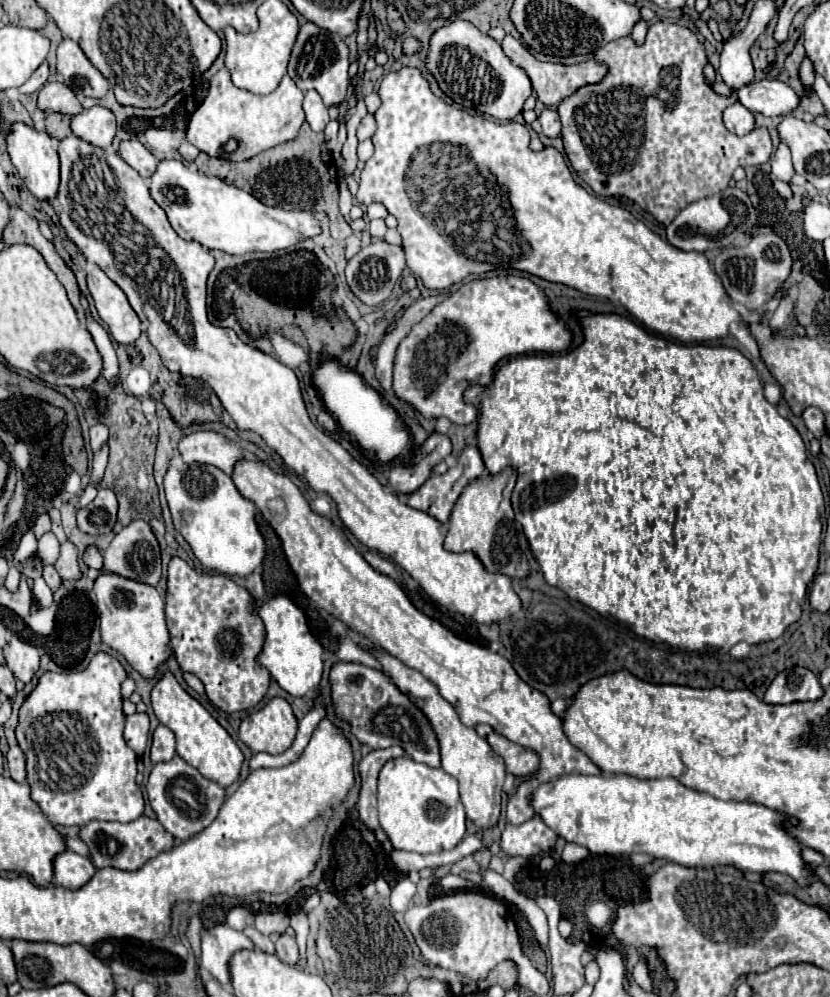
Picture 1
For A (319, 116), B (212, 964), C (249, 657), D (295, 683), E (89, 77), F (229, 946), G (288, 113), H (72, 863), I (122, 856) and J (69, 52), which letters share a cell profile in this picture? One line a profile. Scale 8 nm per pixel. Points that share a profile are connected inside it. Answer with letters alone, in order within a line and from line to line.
A
B F
C
D
E J
G
H
I

